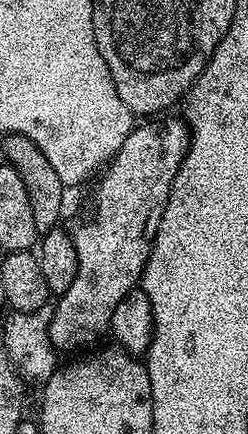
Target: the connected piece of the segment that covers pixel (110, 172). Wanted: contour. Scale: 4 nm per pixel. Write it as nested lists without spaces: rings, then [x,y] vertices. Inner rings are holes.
[[[170,117],[143,122],[146,123],[143,127],[142,124],[135,126],[134,130],[128,133],[124,145],[120,145],[114,158],[109,160],[108,166],[101,172],[102,180],[94,191],[94,208],[91,209],[90,216],[83,223],[72,227],[78,262],[76,281],[68,285],[63,295],[57,296],[50,316],[50,345],[59,353],[86,347],[89,343],[96,342],[102,334],[107,334],[116,305],[120,305],[123,297],[135,290],[136,284],[142,278],[142,270],[146,268],[156,229],[160,229],[160,217],[166,208],[172,181],[190,148],[189,127],[181,118],[166,118]]]

